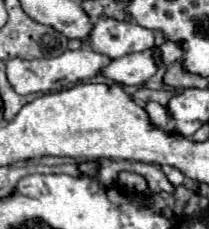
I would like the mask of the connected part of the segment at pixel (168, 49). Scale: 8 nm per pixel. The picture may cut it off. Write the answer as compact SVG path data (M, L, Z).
M166 41L158 51L162 53L164 63L174 63L174 61L178 61L178 59L180 59L180 55L182 55L182 51L180 51L174 43L168 43L168 41Z

